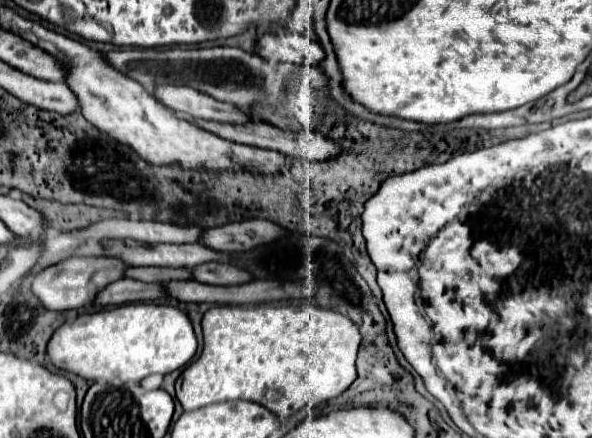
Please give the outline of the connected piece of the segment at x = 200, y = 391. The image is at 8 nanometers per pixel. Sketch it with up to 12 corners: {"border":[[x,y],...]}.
{"border":[[213,306],[179,380],[185,410],[279,418],[357,378],[339,312]]}

